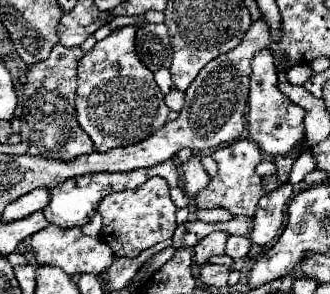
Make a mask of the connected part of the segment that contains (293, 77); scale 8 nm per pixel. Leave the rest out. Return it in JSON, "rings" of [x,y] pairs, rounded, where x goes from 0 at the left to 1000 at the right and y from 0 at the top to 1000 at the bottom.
{"rings":[[[894,221],[882,235],[864,241],[864,269],[882,282],[882,289],[918,289],[936,262],[942,262],[942,235],[936,221]]]}

